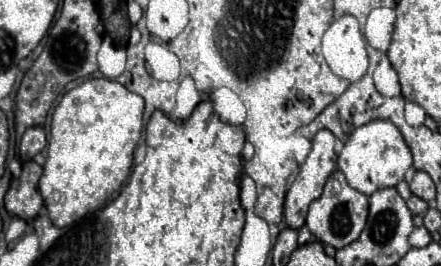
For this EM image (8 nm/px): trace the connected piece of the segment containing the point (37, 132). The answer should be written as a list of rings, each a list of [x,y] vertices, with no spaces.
[[[40,126],[28,128],[24,132],[24,136],[22,136],[22,142],[20,142],[20,156],[22,156],[22,160],[30,160],[38,152],[42,152],[44,146],[46,146],[44,130]]]

